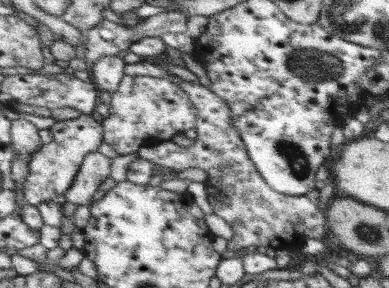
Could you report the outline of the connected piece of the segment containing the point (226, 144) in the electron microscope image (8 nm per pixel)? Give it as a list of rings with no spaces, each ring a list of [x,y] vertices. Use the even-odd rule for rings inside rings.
[[[168,73],[168,79],[187,93],[189,102],[196,110],[194,130],[197,136],[193,144],[186,147],[178,146],[171,140],[140,146],[136,152],[138,157],[175,172],[184,168],[200,168],[205,172],[206,179],[198,185],[197,194],[205,194],[214,213],[231,228],[233,236],[227,240],[229,250],[253,246],[268,252],[276,249],[298,251],[307,238],[321,241],[327,228],[324,212],[318,207],[319,194],[314,191],[302,196],[288,196],[274,192],[249,160],[238,132],[232,127],[230,110],[223,99],[211,89],[171,73]]]

